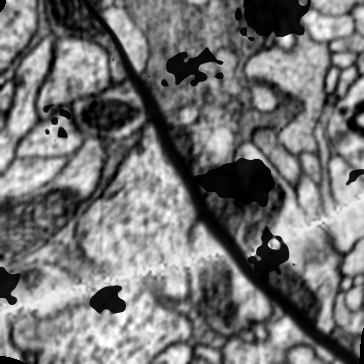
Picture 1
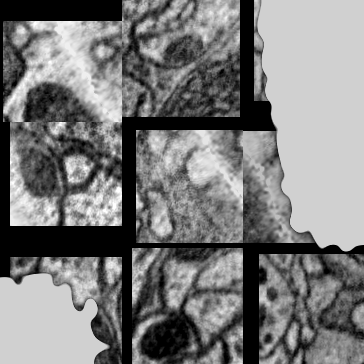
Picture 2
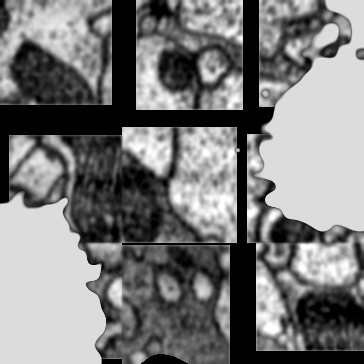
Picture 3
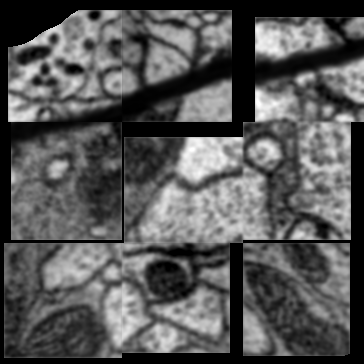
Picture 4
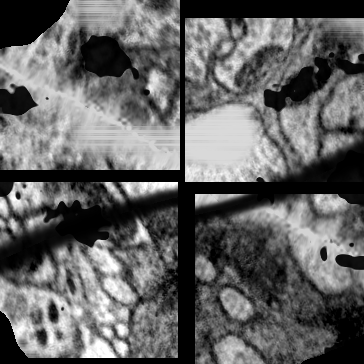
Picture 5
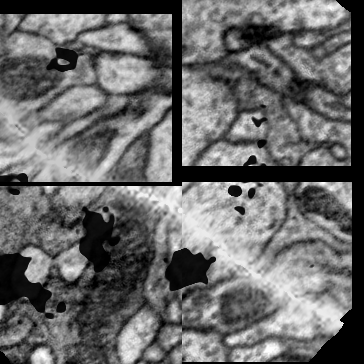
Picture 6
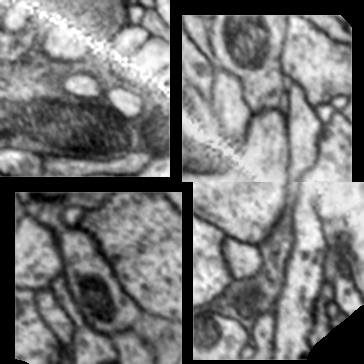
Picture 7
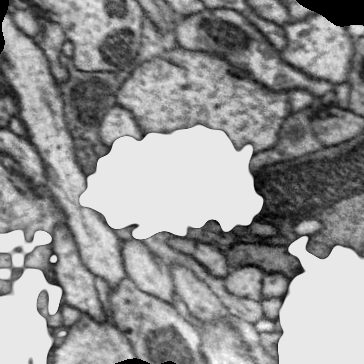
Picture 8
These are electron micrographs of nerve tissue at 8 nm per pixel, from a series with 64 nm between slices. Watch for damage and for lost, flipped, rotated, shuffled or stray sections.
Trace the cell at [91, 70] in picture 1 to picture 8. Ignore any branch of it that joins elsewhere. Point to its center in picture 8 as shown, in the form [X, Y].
[321, 45]

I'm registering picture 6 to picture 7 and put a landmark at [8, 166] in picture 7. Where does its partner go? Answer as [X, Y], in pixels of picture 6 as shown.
[138, 350]

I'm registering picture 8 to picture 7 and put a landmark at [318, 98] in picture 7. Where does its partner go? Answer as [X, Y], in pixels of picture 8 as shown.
[82, 332]

